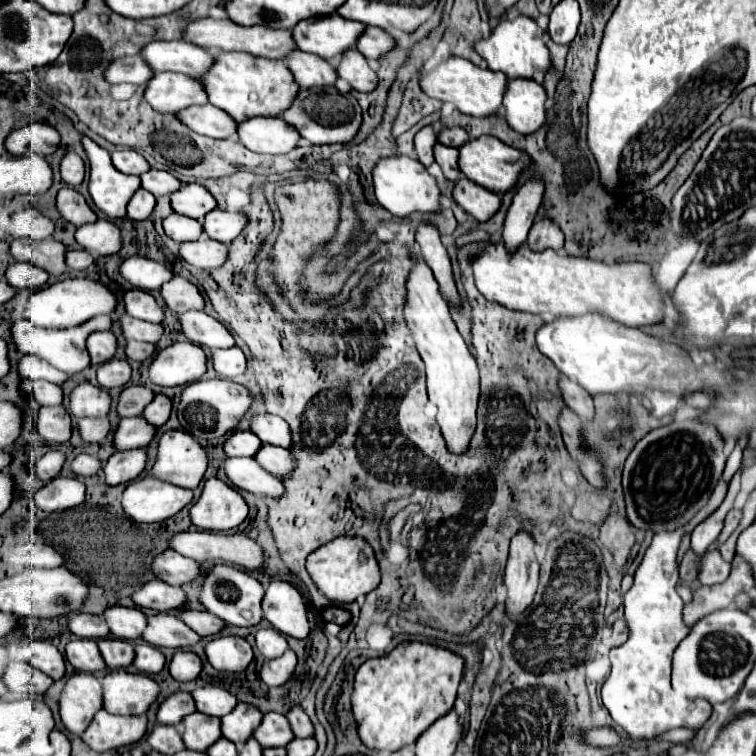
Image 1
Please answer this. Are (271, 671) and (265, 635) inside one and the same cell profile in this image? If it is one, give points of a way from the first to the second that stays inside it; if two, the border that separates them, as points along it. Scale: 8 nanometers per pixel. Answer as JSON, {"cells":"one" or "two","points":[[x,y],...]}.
{"cells":"two","points":[[266,660],[273,660],[274,658],[279,658],[279,655],[284,654],[284,652],[289,647]]}

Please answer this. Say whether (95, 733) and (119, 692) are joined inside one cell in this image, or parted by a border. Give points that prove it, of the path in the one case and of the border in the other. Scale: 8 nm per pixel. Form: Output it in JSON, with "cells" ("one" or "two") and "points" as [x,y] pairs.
{"cells":"two","points":[[103,709],[106,710],[106,712],[109,712],[110,714],[129,717],[144,714]]}

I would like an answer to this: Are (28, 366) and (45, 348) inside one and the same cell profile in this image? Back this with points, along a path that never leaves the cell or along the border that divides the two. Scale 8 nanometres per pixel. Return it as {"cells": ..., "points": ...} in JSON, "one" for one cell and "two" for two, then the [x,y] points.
{"cells":"two","points":[[20,356],[36,355],[42,358],[42,360],[49,362],[54,368],[65,372],[68,376]]}

